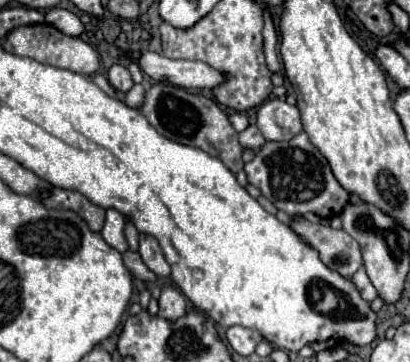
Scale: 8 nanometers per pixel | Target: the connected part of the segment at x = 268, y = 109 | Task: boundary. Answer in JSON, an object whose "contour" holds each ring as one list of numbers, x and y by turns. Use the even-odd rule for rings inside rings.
{"contour":[[271,98,257,110,257,128,261,130,265,140,291,140,303,130,299,108,287,104,281,98]]}

